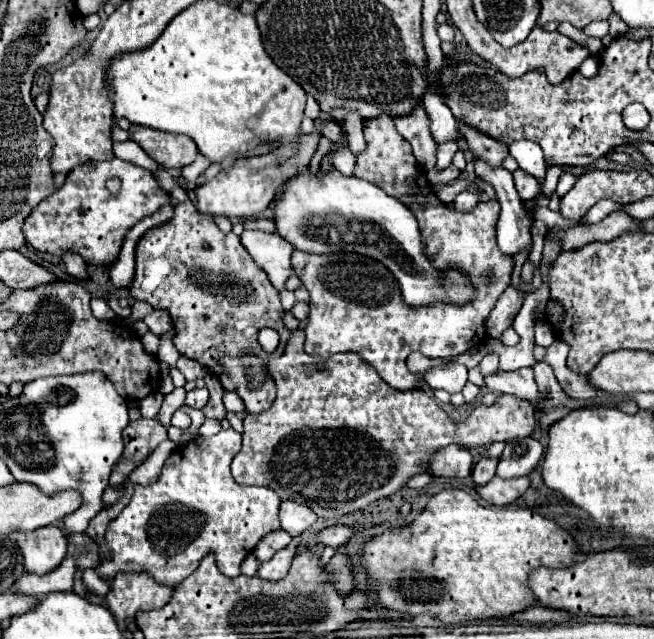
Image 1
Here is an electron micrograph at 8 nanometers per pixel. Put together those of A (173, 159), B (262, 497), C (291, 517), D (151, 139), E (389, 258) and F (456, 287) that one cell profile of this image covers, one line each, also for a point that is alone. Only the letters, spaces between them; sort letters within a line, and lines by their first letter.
A D
B
C
E F

